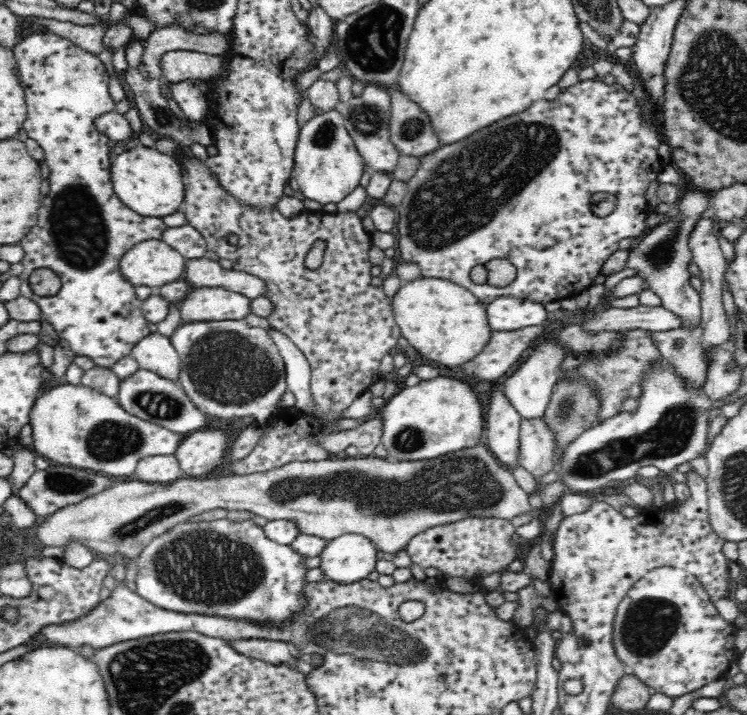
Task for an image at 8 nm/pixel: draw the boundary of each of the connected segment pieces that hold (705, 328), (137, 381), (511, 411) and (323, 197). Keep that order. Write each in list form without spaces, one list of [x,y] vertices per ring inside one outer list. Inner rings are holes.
[[[700,218],[688,234],[688,248],[691,260],[699,268],[699,277],[702,283],[699,295],[702,308],[702,326],[694,330],[682,330],[681,328],[667,331],[649,331],[649,337],[655,347],[661,352],[662,358],[676,365],[678,373],[692,385],[702,387],[707,371],[705,350],[712,345],[728,345],[730,336],[730,325],[724,315],[722,306],[723,274],[726,270],[727,261],[718,243],[719,224],[715,219]]]
[[[144,369],[138,370],[128,378],[120,379],[115,400],[128,414],[174,432],[197,431],[200,426],[204,426],[206,420],[204,413],[193,405],[180,385],[172,384],[164,377]]]
[[[498,392],[488,396],[485,410],[484,446],[510,472],[520,468],[521,416],[510,401]]]
[[[337,110],[321,112],[300,128],[296,142],[293,185],[304,194],[305,198],[326,204],[338,204],[348,194],[352,194],[366,172],[366,163],[356,148],[352,135],[344,124],[344,117]]]

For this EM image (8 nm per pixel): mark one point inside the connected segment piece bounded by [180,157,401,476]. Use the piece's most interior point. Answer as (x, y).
(337, 314)

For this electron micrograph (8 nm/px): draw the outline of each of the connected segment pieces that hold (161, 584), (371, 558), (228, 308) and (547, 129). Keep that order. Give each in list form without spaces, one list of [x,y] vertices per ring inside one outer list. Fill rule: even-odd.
[[[227,518],[219,520],[191,520],[184,523],[177,524],[174,528],[166,531],[164,534],[158,536],[144,547],[144,550],[140,552],[140,556],[137,556],[137,570],[136,580],[134,580],[133,589],[138,596],[144,598],[149,603],[152,603],[158,608],[169,610],[170,612],[178,612],[180,614],[201,614],[202,616],[219,616],[226,620],[239,620],[240,622],[249,622],[250,624],[257,624],[257,626],[275,626],[275,628],[284,628],[292,622],[296,622],[296,618],[306,610],[308,606],[308,595],[306,595],[306,589],[310,584],[309,573],[311,568],[306,565],[306,557],[302,556],[291,544],[282,544],[270,539],[266,535],[266,529],[264,526],[257,524],[252,520],[244,520],[240,522],[234,522]]]
[[[348,533],[328,542],[324,552],[321,570],[330,580],[338,584],[350,584],[367,577],[378,564],[376,545],[360,533]]]
[[[214,283],[194,289],[182,302],[182,322],[244,320],[253,313],[252,299]]]
[[[595,79],[587,80],[578,82],[577,84],[573,85],[571,88],[562,91],[557,98],[549,102],[548,100],[543,100],[542,102],[536,102],[536,104],[532,104],[532,110],[530,112],[524,112],[524,114],[518,114],[518,116],[510,116],[510,118],[504,118],[504,120],[500,120],[500,122],[496,122],[496,124],[492,124],[492,126],[488,126],[488,128],[484,128],[484,130],[480,130],[480,132],[476,132],[474,136],[468,136],[468,138],[464,138],[464,140],[460,140],[460,142],[455,142],[454,144],[442,144],[440,148],[437,148],[434,152],[427,154],[426,156],[421,157],[421,162],[418,170],[416,170],[416,174],[409,178],[407,183],[407,193],[405,197],[401,201],[400,204],[396,205],[396,210],[398,210],[398,252],[400,252],[400,258],[404,260],[404,262],[414,262],[414,264],[418,264],[421,270],[421,278],[440,278],[442,280],[449,279],[450,282],[469,290],[482,304],[490,304],[490,302],[494,302],[496,298],[500,298],[500,296],[512,296],[519,299],[530,299],[532,301],[540,301],[541,303],[547,302],[556,302],[560,301],[564,298],[575,298],[578,296],[581,291],[587,290],[589,287],[594,285],[595,278],[598,273],[601,273],[602,266],[606,264],[606,260],[612,256],[612,253],[616,252],[618,248],[618,243],[625,238],[631,238],[637,240],[637,237],[640,236],[644,230],[646,230],[646,221],[649,215],[652,213],[649,210],[648,198],[646,198],[646,192],[648,192],[648,188],[650,188],[650,184],[657,180],[657,176],[660,174],[665,168],[665,165],[662,164],[660,157],[658,155],[658,145],[665,140],[663,137],[663,133],[661,128],[657,125],[657,134],[659,135],[661,141],[656,139],[656,135],[649,131],[646,127],[644,127],[644,123],[642,123],[642,119],[640,119],[640,113],[638,112],[638,106],[636,99],[632,96],[631,90],[623,89],[623,87],[619,84],[618,87],[614,87],[614,85],[609,86],[608,84],[604,83],[603,81]],[[598,192],[608,192],[608,194],[614,194],[617,198],[617,203],[615,204],[615,209],[613,213],[610,215],[601,218],[592,212],[592,196],[594,194],[598,194]],[[494,259],[506,259],[509,260],[517,270],[516,278],[512,281],[510,286],[504,288],[498,288],[497,286],[490,286],[488,283],[477,284],[472,281],[470,277],[470,272],[472,272],[472,268],[474,266],[480,266],[488,264],[490,260]]]

